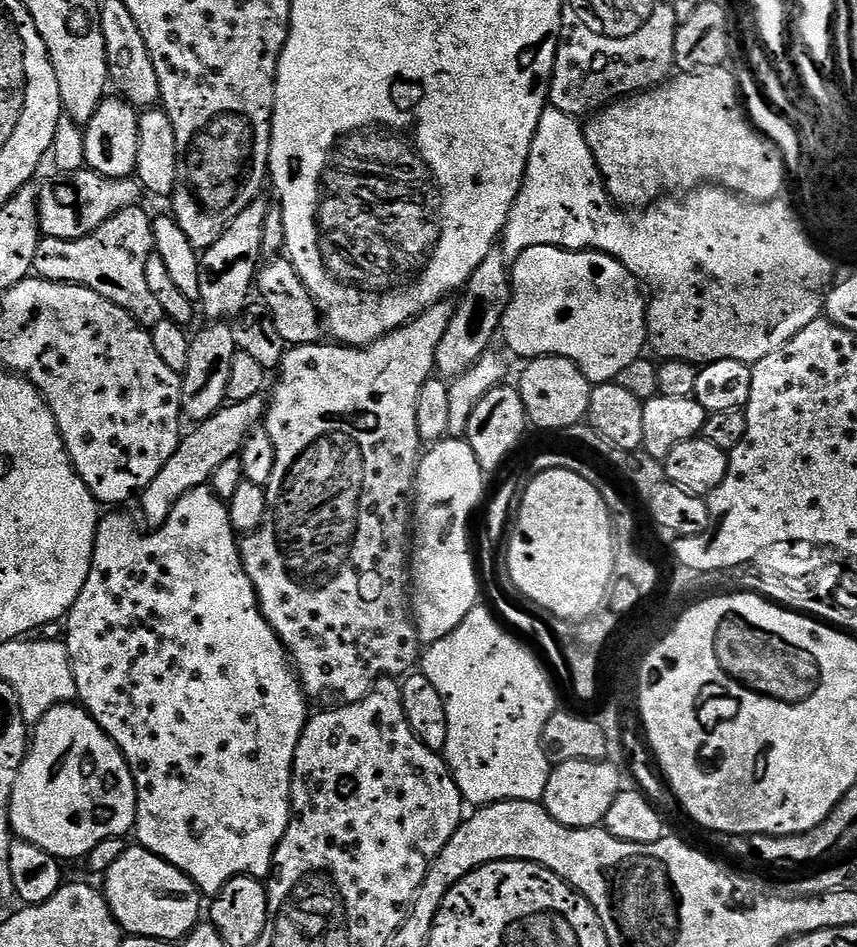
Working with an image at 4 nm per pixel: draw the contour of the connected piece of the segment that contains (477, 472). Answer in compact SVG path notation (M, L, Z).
M464 438L442 439L437 444L431 445L421 455L420 467L416 469L416 487L414 489L414 551L410 556L410 607L416 622L416 633L420 635L421 645L427 646L438 642L442 638L446 638L446 634L450 634L450 630L458 627L462 622L462 618L466 618L466 614L470 614L470 610L477 607L479 600L476 599L481 599L482 589L480 587L480 578L476 575L476 561L472 558L468 519L471 518L472 511L479 506L480 499L484 496L484 475L486 475L486 472L482 467L482 461L476 457L474 450L468 445L467 439Z

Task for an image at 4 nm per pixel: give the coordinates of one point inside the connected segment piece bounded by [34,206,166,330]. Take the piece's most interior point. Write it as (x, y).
(111, 261)

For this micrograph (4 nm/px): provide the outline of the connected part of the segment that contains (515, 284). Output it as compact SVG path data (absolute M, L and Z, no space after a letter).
M555 244L530 246L511 265L510 283L512 301L500 332L514 355L561 356L578 365L593 386L615 381L624 367L645 355L646 296L636 276L613 256L571 252Z

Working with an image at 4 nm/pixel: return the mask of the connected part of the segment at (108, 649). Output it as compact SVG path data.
M205 486L190 490L182 498L178 498L178 502L170 510L170 518L166 518L166 522L158 529L149 531L149 536L143 536L136 529L136 524L128 516L123 516L123 511L112 510L109 514L101 515L100 522L96 526L96 537L94 538L94 550L92 551L92 569L86 578L86 586L82 586L82 594L78 594L78 598L74 602L74 606L68 611L66 617L66 643L68 653L70 654L70 666L74 670L74 682L76 683L76 694L79 703L88 713L98 722L98 726L111 740L120 747L120 752L126 759L132 771L132 777L136 783L136 823L134 825L134 836L137 836L139 847L145 848L147 852L153 852L155 856L160 856L166 862L170 862L180 872L185 872L192 877L196 887L200 889L205 897L214 898L224 888L226 882L233 880L235 876L255 876L264 878L271 873L272 859L276 853L276 847L280 844L284 832L288 829L288 818L292 810L292 763L296 757L296 747L300 741L302 730L308 724L310 709L309 697L306 695L304 688L300 685L300 678L296 674L296 669L289 657L288 651L284 649L284 644L278 638L278 634L270 626L270 622L266 622L266 618L260 612L260 603L256 597L254 586L250 582L250 578L244 569L244 563L240 557L240 545L238 543L238 534L232 528L230 522L230 514L225 501L221 500L211 487Z

